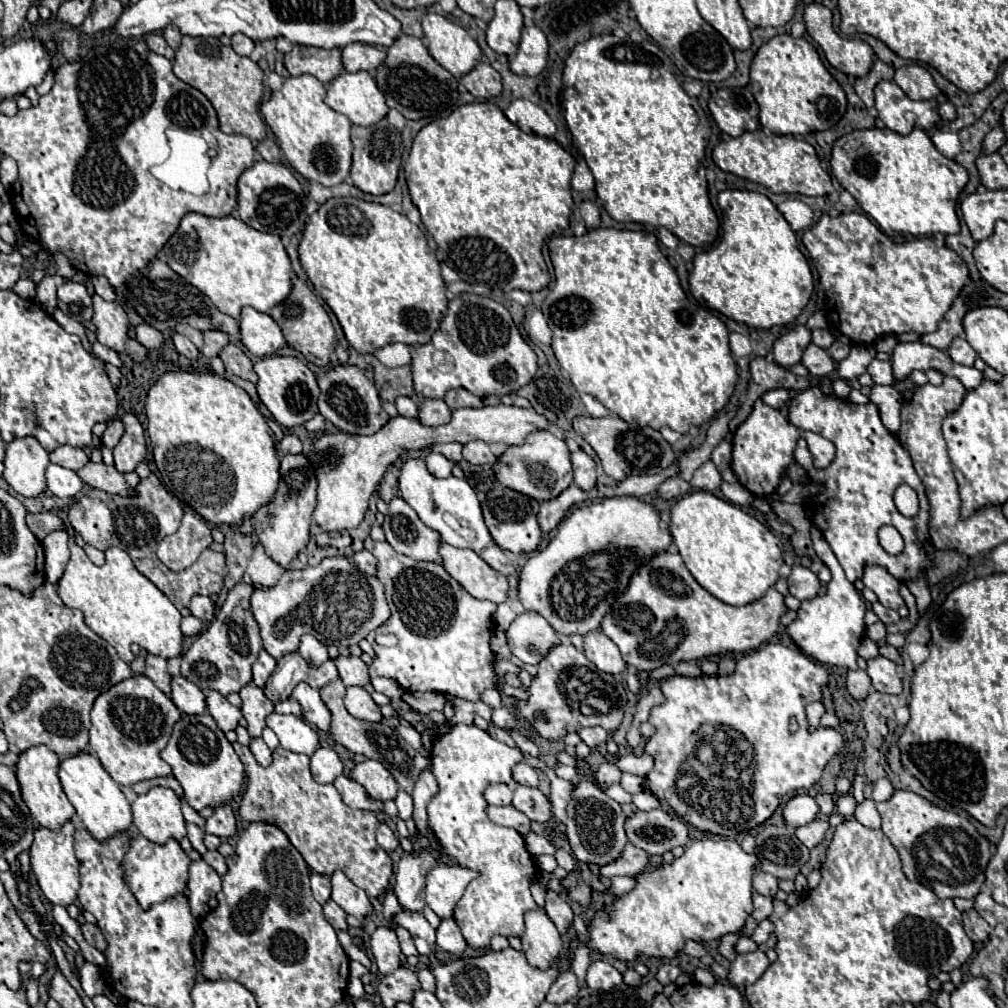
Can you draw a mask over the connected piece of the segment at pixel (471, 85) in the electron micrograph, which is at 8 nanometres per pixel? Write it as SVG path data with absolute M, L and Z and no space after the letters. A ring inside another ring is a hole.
M488 63L476 65L470 73L466 73L464 77L460 77L460 83L462 83L474 97L480 97L480 99L496 97L496 95L500 95L500 91L502 91L500 73L494 71Z

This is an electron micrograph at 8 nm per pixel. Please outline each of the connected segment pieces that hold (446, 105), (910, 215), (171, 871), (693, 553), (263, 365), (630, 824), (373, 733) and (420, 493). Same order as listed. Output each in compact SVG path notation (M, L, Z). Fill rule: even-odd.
M400 33L388 47L386 61L376 69L376 81L386 97L386 105L400 111L406 119L446 117L458 103L458 81L430 57L424 41L412 35Z
M914 127L908 135L890 129L860 129L834 141L832 175L858 201L858 205L886 233L958 233L956 201L968 183L968 171L954 159L944 157L924 129Z
M138 835L132 843L130 849L124 857L122 869L126 883L130 885L130 891L142 905L142 909L148 909L152 903L162 903L178 893L184 891L186 881L188 881L188 867L190 867L190 855L180 847L176 839L170 839L164 845L152 843L146 837Z
M690 491L670 511L670 533L694 579L728 605L748 605L778 581L782 543L758 519L710 491Z
M280 355L262 357L258 363L254 363L254 371L258 375L258 383L256 383L258 395L280 425L284 427L304 425L310 417L318 413L316 399L320 395L320 389L316 385L316 377L296 357L280 357Z
M660 807L652 811L634 811L624 827L628 841L644 849L648 855L662 855L676 845L688 843L686 825Z
M334 679L330 681L326 687L320 689L320 695L324 699L324 703L328 705L330 713L332 713L332 735L338 743L342 743L346 749L350 749L352 753L360 753L368 759L374 759L374 761L380 761L382 765L386 765L386 769L394 775L398 787L402 791L406 791L408 795L412 795L414 791L414 785L420 777L422 771L430 769L430 757L424 757L422 753L418 753L412 745L408 745L392 727L386 727L382 723L368 723L368 721L360 721L360 719L354 719L342 699L344 699L344 693L346 693L346 687L342 683L342 679Z
M408 459L400 467L398 475L398 489L402 499L416 511L420 521L440 533L444 543L454 547L468 547L480 551L482 547L492 543L492 537L482 521L482 509L474 489L466 483L466 479L458 479L454 475L446 479L438 479L432 475L422 459Z

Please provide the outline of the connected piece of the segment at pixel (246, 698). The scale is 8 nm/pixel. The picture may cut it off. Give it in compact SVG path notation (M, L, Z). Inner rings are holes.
M252 683L240 689L240 697L242 697L242 715L248 723L248 733L250 737L260 737L262 729L266 727L264 719L274 711L274 705L270 699L266 699L264 691Z

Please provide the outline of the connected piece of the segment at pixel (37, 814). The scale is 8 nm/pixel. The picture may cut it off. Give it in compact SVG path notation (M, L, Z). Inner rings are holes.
M38 745L38 747L30 747L24 753L20 753L18 763L16 763L16 777L22 789L22 799L28 805L32 817L46 829L60 829L66 821L70 821L70 817L74 815L74 807L68 801L68 797L62 791L62 785L58 781L58 755L50 749L46 749L46 745Z

